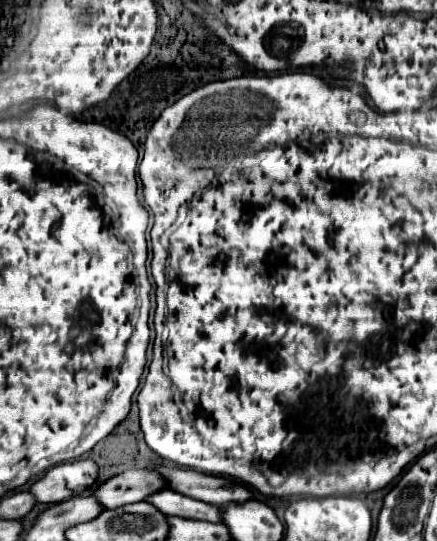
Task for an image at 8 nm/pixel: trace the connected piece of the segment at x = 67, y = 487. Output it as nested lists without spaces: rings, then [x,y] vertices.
[[[75,460],[67,464],[57,464],[41,476],[31,492],[37,496],[37,502],[57,504],[87,492],[97,480],[99,468],[93,460]]]

